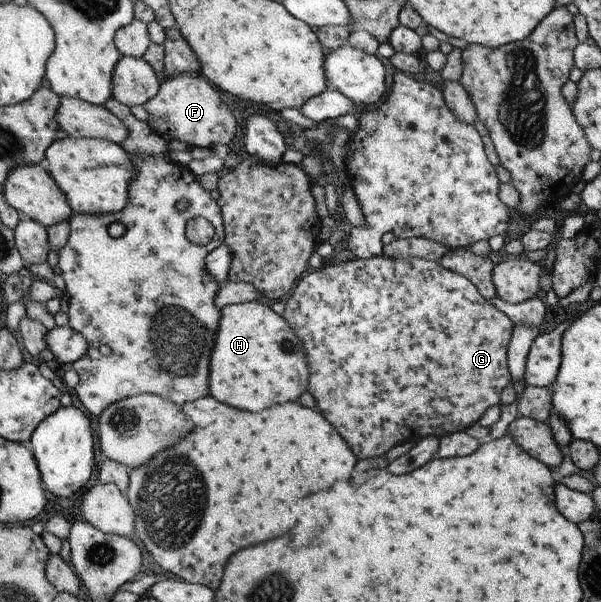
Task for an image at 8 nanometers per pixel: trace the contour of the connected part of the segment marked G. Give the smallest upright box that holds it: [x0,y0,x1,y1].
[282,254,514,460]

